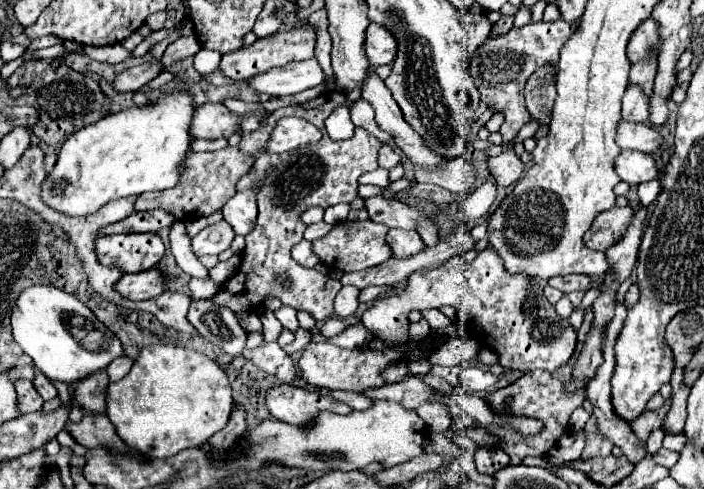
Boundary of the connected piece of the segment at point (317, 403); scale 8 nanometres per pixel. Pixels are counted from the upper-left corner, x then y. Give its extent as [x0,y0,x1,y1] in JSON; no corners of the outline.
[265,383,353,425]

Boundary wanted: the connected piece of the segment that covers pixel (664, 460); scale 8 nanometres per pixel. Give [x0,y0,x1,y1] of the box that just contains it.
[653,447,679,469]

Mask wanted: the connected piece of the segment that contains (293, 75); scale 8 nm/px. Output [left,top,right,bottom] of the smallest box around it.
[247,59,325,95]

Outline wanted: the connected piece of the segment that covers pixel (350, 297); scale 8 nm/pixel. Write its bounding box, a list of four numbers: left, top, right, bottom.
[333,287,359,319]

